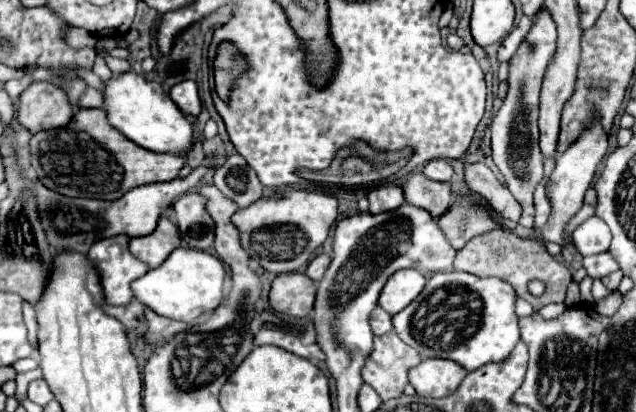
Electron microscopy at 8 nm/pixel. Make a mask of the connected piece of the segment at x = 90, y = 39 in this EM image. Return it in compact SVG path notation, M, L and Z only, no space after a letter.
M68 28L66 38L68 38L68 44L72 44L72 46L95 47L96 43L95 37L88 34L84 28Z

